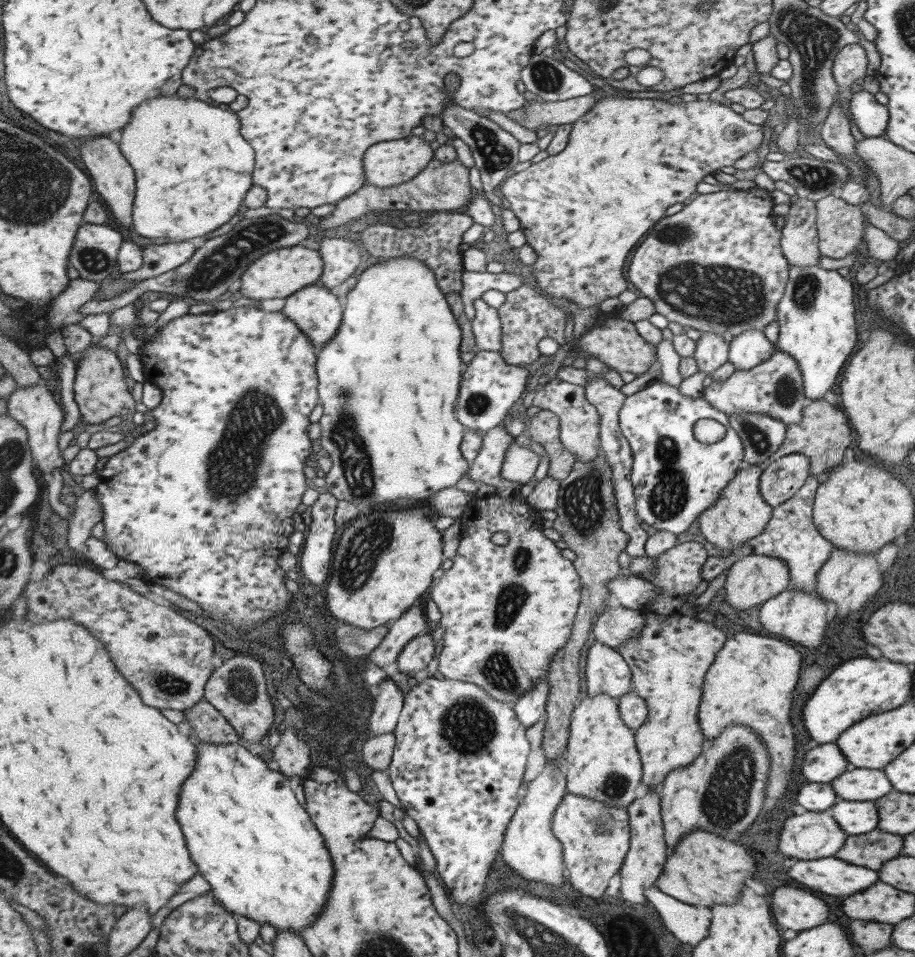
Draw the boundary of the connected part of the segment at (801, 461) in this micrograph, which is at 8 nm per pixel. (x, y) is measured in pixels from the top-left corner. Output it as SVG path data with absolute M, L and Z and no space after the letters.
M787 454L769 462L757 484L763 501L771 508L795 495L809 477L809 462L802 454Z

